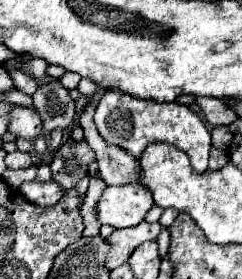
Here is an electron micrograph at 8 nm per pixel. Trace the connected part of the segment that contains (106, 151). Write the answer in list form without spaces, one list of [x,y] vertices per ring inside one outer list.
[[[91,102],[85,112],[81,114],[81,128],[85,132],[85,140],[93,148],[99,164],[99,174],[107,184],[141,184],[141,170],[139,162],[135,158],[129,158],[125,150],[117,146],[109,146],[103,142],[103,138],[97,134],[95,122],[93,122],[93,112],[95,112],[95,102]]]

